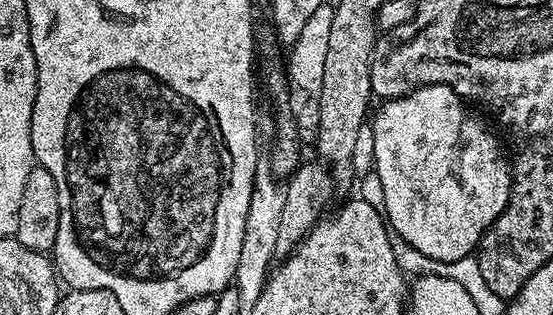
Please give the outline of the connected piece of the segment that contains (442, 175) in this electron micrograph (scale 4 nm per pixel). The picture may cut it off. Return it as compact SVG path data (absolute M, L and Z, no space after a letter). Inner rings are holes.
M421 86L410 94L403 95L402 98L390 98L384 104L378 106L381 107L378 108L377 115L375 115L375 110L371 118L371 126L373 122L371 136L375 140L373 168L379 176L379 184L383 184L383 200L385 201L383 214L387 219L390 231L396 237L402 238L407 244L411 244L411 248L415 248L415 252L423 252L423 256L427 256L436 262L454 262L455 260L463 260L470 257L477 247L480 246L481 238L485 235L489 225L509 207L509 193L513 183L513 171L507 154L505 158L500 144L497 143L496 136L469 111L472 109L466 105L450 86Z

